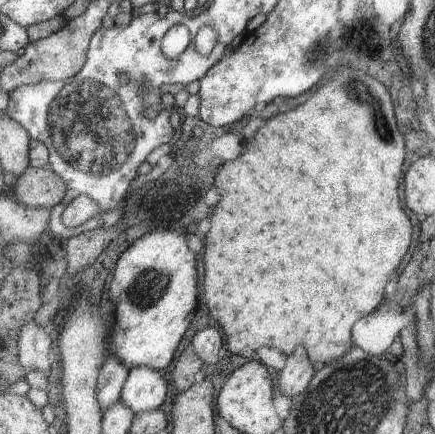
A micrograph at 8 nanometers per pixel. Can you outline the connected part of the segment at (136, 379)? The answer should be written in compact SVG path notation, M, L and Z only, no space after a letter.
M135 368L131 370L127 384L121 392L121 402L129 406L129 410L137 416L143 412L161 410L163 402L167 400L167 380L163 372L153 372L149 368Z

